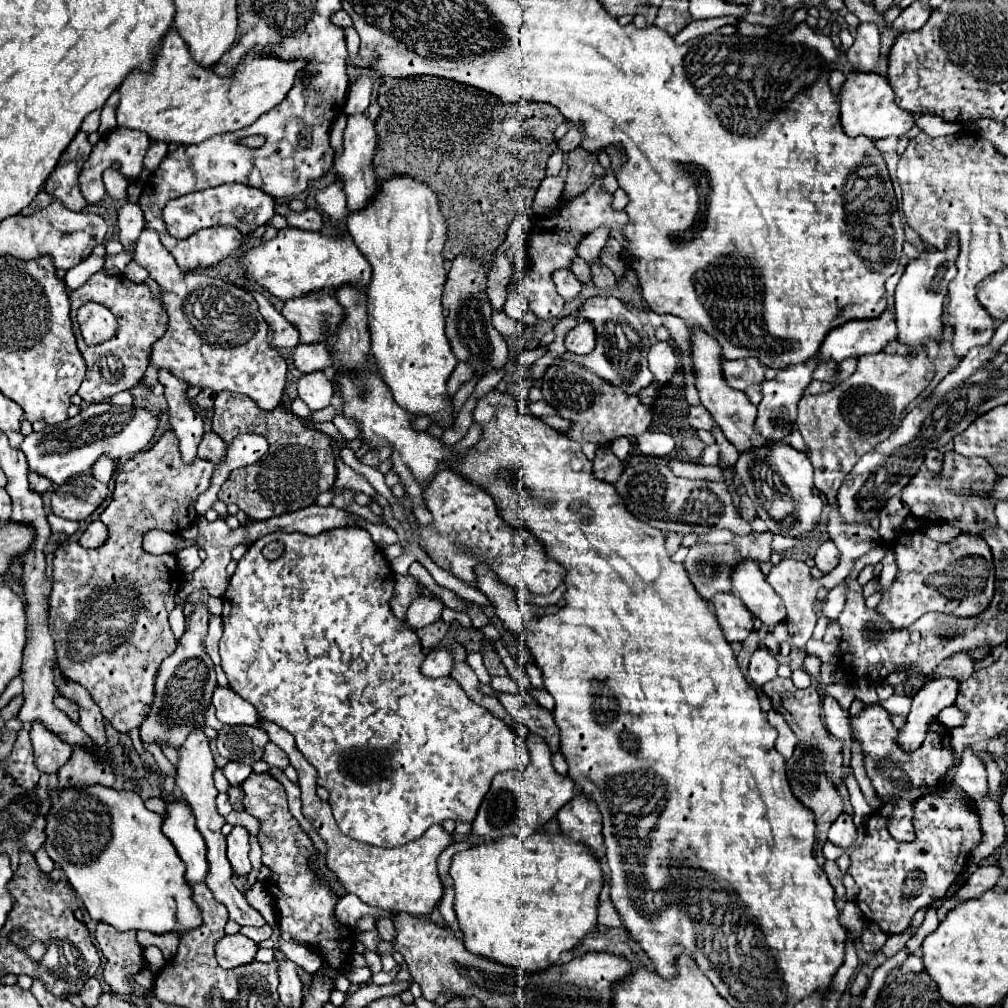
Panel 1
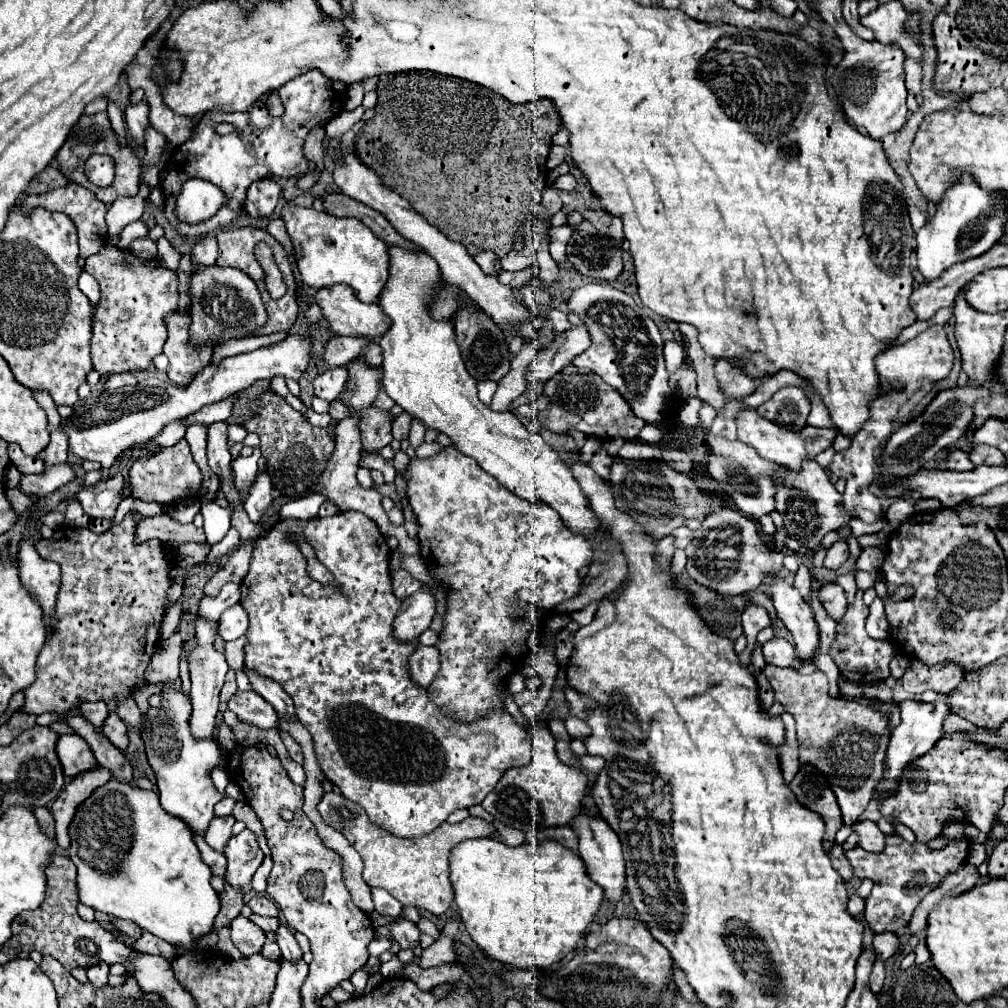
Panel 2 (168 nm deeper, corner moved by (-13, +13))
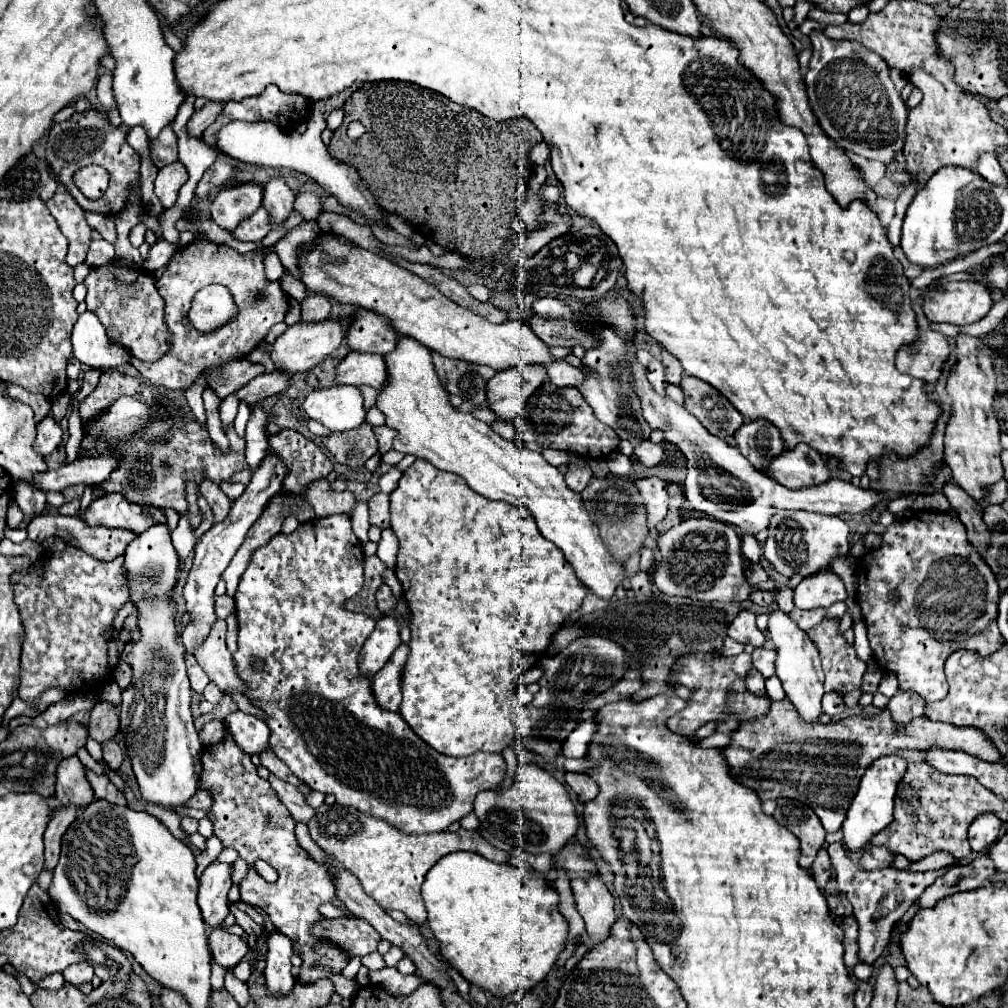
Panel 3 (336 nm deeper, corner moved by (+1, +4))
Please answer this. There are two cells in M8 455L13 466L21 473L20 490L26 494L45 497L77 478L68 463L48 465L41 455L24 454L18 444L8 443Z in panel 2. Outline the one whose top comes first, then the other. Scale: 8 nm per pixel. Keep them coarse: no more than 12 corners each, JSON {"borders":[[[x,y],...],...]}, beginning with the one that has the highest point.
{"borders":[[[8,443],[11,463],[21,476],[44,472],[41,455],[24,454]],[[44,463],[21,476],[20,490],[45,497],[75,478],[68,463]]]}

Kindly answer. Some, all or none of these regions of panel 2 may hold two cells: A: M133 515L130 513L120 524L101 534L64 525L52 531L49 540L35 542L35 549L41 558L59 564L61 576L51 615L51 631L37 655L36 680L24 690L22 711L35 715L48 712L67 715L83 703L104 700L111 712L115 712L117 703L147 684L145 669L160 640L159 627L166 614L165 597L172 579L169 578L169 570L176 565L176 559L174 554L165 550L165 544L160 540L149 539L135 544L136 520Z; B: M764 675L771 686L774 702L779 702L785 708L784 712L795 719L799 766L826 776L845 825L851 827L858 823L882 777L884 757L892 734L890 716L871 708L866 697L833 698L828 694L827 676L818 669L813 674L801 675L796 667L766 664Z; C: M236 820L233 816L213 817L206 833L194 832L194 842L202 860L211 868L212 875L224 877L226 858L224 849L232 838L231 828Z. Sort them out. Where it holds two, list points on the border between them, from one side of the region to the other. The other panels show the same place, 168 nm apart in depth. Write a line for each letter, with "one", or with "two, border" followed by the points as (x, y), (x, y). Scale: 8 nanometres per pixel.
A: one
B: one
C: two, border (204, 833), (204, 840), (211, 847), (223, 853)

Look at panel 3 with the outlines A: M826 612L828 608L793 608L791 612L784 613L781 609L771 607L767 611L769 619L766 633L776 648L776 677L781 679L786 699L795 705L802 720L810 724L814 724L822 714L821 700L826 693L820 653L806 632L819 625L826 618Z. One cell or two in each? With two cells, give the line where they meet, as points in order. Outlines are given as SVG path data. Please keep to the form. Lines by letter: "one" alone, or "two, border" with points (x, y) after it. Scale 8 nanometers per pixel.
A: two, border (788, 613), (796, 623), (805, 632)

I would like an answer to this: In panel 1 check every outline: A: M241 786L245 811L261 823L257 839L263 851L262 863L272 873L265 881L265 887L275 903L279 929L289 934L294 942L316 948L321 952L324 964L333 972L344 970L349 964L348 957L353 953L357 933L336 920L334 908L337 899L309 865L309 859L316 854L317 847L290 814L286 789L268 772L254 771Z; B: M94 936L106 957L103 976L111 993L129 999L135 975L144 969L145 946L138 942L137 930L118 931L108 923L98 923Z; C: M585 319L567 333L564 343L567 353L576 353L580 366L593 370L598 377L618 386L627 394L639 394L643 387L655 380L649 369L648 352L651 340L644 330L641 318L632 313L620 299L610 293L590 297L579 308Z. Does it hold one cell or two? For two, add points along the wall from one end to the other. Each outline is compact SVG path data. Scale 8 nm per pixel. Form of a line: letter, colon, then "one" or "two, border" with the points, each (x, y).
A: one
B: one
C: two, border (585, 320), (594, 327), (596, 340), (594, 348), (590, 352), (582, 354), (577, 358)

